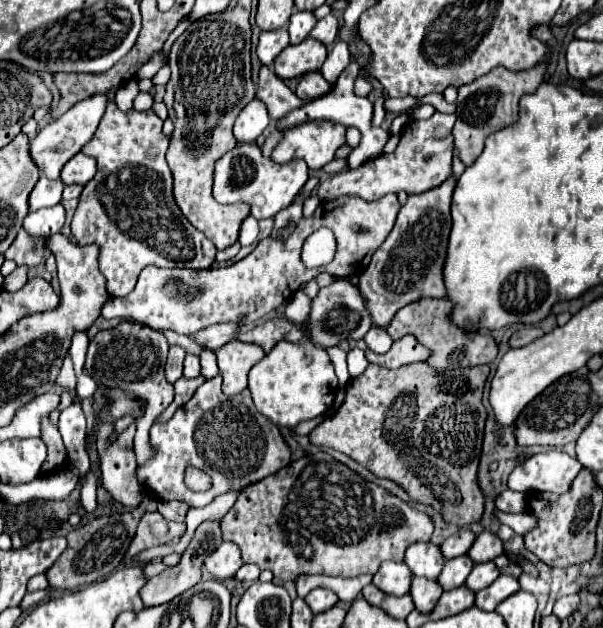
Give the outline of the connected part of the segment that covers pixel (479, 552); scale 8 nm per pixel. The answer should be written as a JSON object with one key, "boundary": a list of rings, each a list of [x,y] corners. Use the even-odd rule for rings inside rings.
{"boundary":[[[483,531],[481,535],[477,535],[477,539],[467,555],[473,559],[473,563],[483,563],[483,561],[495,559],[501,553],[503,553],[503,541],[495,533]]]}

